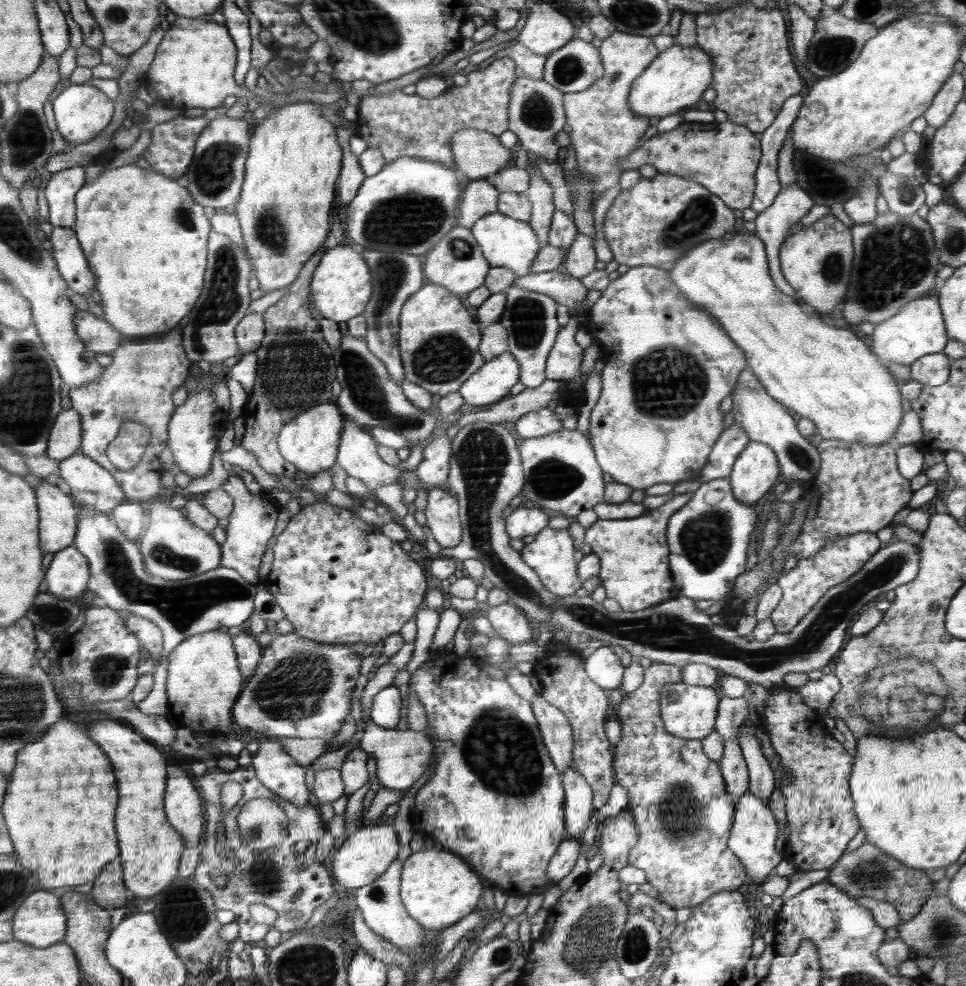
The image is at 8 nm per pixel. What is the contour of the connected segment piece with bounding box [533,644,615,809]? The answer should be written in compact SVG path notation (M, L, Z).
M550 644L552 649L534 662L533 680L540 696L555 705L567 715L568 722L574 730L574 748L572 760L574 769L587 778L587 782L595 789L595 807L605 806L612 786L614 786L615 754L612 746L604 736L604 724L608 720L608 694L587 675L583 657L569 646Z

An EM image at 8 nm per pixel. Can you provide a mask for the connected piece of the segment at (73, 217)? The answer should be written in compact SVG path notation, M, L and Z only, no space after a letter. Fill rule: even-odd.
M76 166L54 174L46 188L51 219L55 227L74 228L78 220L77 196L86 187L86 167Z

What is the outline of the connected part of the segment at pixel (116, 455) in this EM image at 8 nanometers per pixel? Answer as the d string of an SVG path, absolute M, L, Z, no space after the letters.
M128 421L123 424L118 438L112 442L108 449L108 456L118 468L125 471L136 470L136 467L141 466L146 452L144 452L144 448L140 450L136 422Z

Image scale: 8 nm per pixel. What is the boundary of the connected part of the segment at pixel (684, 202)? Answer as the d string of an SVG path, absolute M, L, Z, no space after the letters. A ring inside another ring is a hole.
M658 173L650 179L641 177L637 184L620 192L606 214L603 234L612 250L613 260L618 264L626 264L629 267L640 265L667 267L698 244L722 239L724 234L734 234L732 228L734 228L732 210L711 190L694 180L686 180L686 177Z

